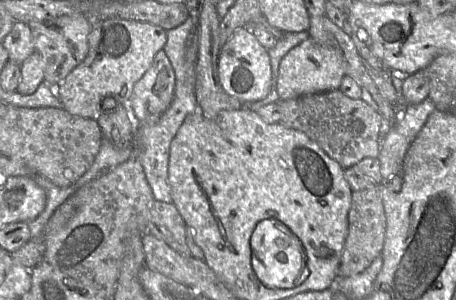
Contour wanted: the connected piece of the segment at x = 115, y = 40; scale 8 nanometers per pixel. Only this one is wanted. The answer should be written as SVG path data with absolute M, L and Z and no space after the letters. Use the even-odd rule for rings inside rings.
M119 17L93 21L86 58L54 87L63 109L97 121L102 114L103 99L112 97L117 102L128 104L135 83L150 68L156 53L163 50L166 40L166 30L147 22Z

